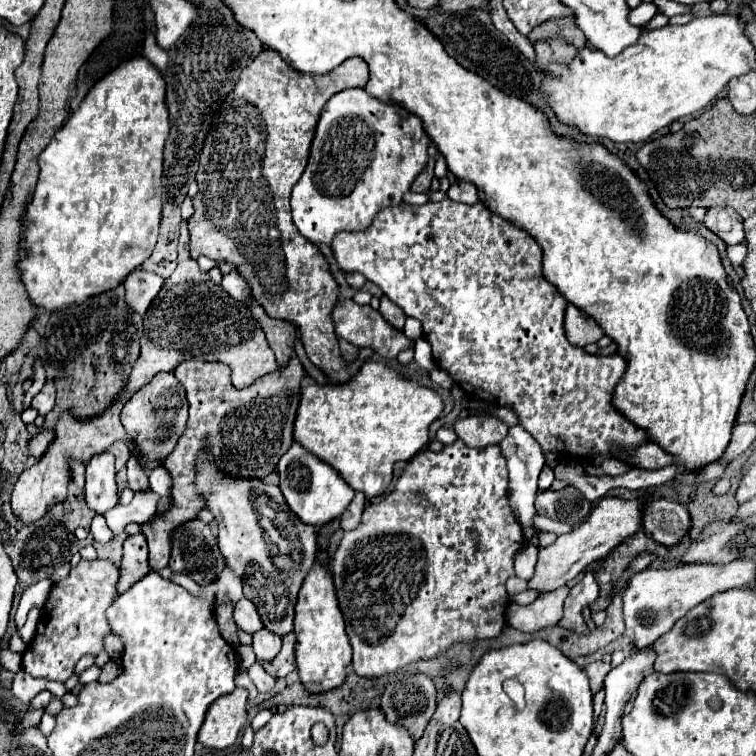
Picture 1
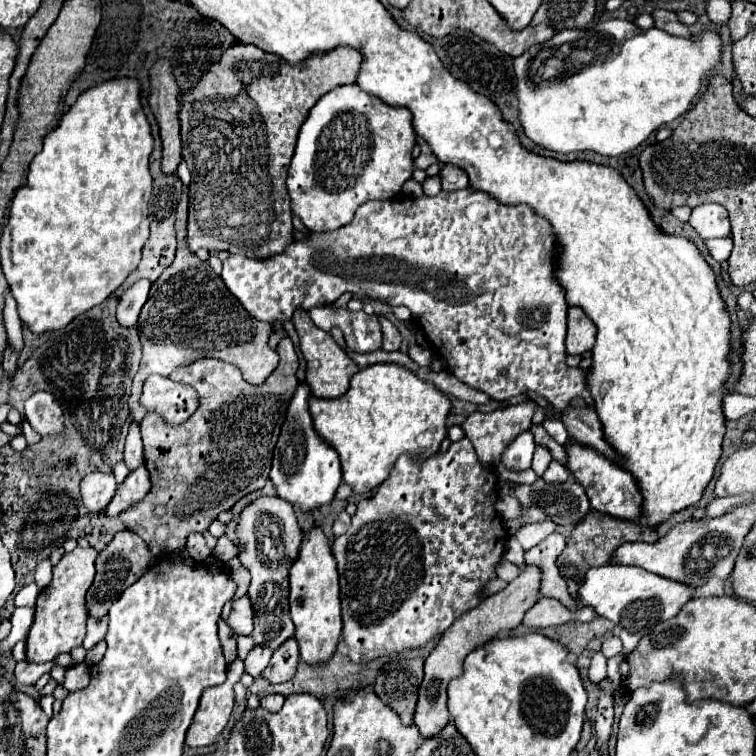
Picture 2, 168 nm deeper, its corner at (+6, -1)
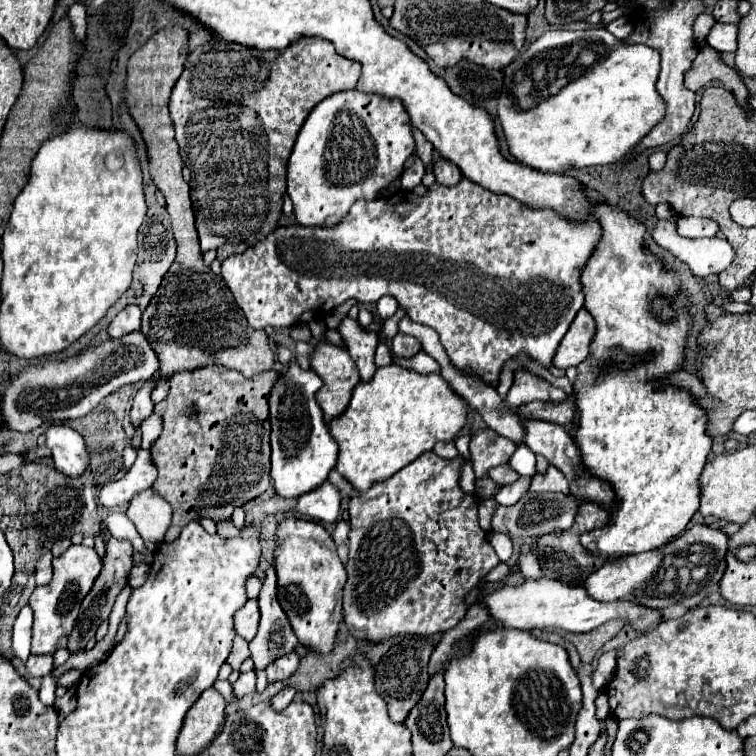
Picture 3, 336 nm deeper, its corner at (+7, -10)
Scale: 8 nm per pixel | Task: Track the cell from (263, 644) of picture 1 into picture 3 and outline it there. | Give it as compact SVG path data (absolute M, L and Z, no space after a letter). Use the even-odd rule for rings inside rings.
M252 669L252 671L248 671L248 673L240 673L240 679L238 679L232 687L234 687L234 693L236 693L238 699L244 697L246 693L256 691L256 671Z

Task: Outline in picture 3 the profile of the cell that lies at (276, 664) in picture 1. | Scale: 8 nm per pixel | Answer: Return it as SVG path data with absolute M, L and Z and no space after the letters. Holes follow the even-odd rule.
M292 651L292 653L288 653L288 655L280 657L280 659L276 659L274 663L270 663L270 665L266 667L268 683L290 679L290 677L296 673L298 663L300 663L300 657L298 657L298 653L296 653L296 651Z

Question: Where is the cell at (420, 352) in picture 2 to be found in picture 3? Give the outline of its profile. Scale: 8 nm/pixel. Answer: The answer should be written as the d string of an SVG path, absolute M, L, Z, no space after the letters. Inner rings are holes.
M398 333L394 339L392 339L392 349L396 353L396 357L402 357L402 359L412 359L418 351L422 351L420 343L410 337L410 335L404 335L404 333Z

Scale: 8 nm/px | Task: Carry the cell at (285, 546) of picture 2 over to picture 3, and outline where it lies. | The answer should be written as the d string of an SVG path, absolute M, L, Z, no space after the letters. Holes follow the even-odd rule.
M272 563L266 571L264 585L258 595L260 629L256 637L250 641L250 655L254 659L256 669L266 669L268 663L286 653L292 653L298 645L296 635L288 623L288 617L278 603L276 585L278 577L274 573L274 563Z

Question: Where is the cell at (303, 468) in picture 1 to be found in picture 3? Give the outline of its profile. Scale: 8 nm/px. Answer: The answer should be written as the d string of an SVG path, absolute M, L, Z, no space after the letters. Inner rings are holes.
M296 363L280 373L274 391L270 393L270 423L272 423L272 483L280 497L296 499L318 489L328 481L330 471L338 461L338 445L330 435L314 393L322 387L314 371L304 371Z

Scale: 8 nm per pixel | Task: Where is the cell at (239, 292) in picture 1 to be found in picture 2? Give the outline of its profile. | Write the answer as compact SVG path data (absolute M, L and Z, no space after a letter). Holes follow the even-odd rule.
M471 186L457 190L457 192L445 192L441 190L437 196L397 196L391 200L371 200L365 202L363 206L359 206L359 210L355 212L353 220L337 230L331 232L311 232L305 240L295 240L291 242L291 246L287 246L285 252L281 254L273 254L271 258L265 260L255 260L255 258L245 258L241 254L231 254L225 262L223 262L223 282L227 284L227 288L231 290L231 294L235 294L235 298L245 306L245 310L263 322L287 322L291 320L293 312L303 308L303 310L311 310L315 306L327 306L333 304L341 294L351 292L355 296L369 296L381 302L387 302L389 306L405 306L411 310L411 316L415 320L415 324L425 332L425 336L429 338L429 342L433 344L433 354L443 356L447 362L447 370L451 374L455 374L461 382L465 382L467 386L481 390L485 394L489 394L495 400L505 400L505 396L519 396L527 390L535 390L537 394L541 394L545 400L549 400L553 404L555 410L563 410L569 406L569 402L575 396L581 396L585 400L587 406L593 406L591 394L587 392L587 372L579 370L579 368L569 368L565 364L565 332L559 328L561 324L567 324L567 300L565 300L565 290L563 286L557 282L555 278L555 262L557 262L557 238L555 232L551 230L551 224L537 216L527 204L517 204L517 206L507 206L497 202L495 198L491 198L485 192L479 192Z

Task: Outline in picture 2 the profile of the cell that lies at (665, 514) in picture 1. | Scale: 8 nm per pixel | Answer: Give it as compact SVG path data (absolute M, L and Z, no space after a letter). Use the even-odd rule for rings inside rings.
M569 440L565 444L565 454L567 454L567 470L571 476L585 488L585 494L593 506L593 510L611 514L623 520L633 520L639 522L641 518L641 492L637 488L635 478L623 470L621 466L615 466L615 462L607 462L603 454L595 454L595 450L587 450L581 442Z

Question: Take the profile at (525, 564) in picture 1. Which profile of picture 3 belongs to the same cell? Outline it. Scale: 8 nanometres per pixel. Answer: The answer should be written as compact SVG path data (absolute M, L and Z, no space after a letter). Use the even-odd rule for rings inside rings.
M490 533L488 541L492 543L496 555L500 557L500 561L510 561L512 553L514 553L514 545L510 539L506 539L504 535L498 535L498 533Z

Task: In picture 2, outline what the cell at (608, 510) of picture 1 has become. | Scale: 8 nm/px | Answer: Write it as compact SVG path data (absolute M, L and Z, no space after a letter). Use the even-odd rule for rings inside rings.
M525 566L523 572L509 582L505 590L499 594L493 594L485 598L477 608L465 612L459 616L441 636L439 644L433 648L433 652L425 660L425 678L419 688L419 700L415 708L415 726L421 732L421 738L433 738L435 734L441 734L441 730L449 724L449 710L447 710L447 686L453 678L457 678L463 670L463 660L469 652L483 646L495 636L507 634L515 626L521 624L525 612L539 600L539 582L541 582L541 570L535 566Z

